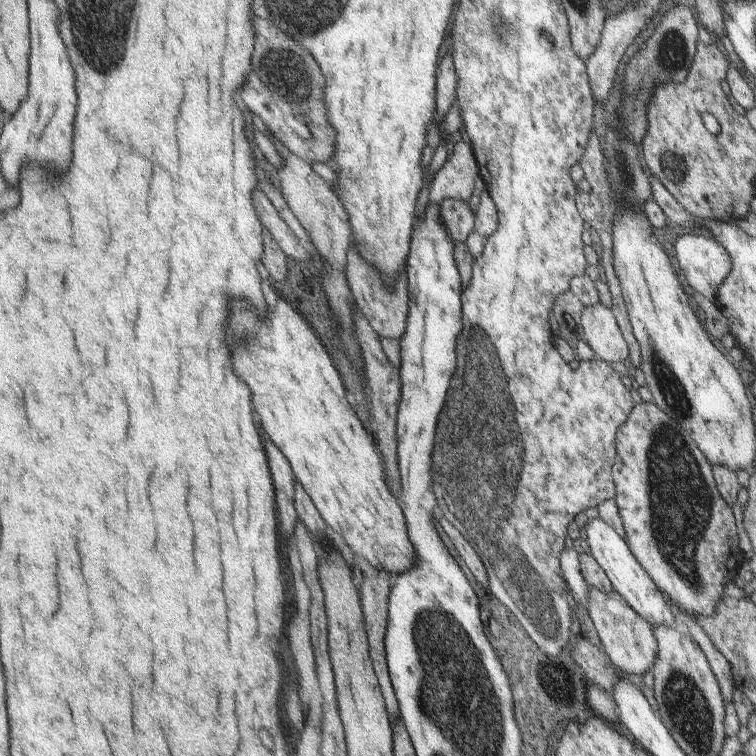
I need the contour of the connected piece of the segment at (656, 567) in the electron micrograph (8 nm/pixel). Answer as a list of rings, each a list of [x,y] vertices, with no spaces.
[[[642,402],[634,405],[629,418],[623,423],[623,428],[619,428],[619,460],[614,460],[614,501],[618,508],[618,515],[624,528],[627,544],[633,556],[651,576],[651,580],[661,590],[663,596],[667,597],[667,600],[681,612],[685,612],[695,619],[696,617],[710,617],[716,612],[718,602],[724,597],[723,588],[729,580],[733,581],[733,572],[737,568],[737,564],[727,564],[727,562],[737,562],[741,550],[737,548],[737,528],[735,528],[735,522],[733,522],[733,516],[731,516],[731,507],[718,491],[716,482],[713,482],[712,468],[709,468],[709,464],[707,464],[706,455],[693,446],[694,439],[691,440],[691,432],[683,432],[683,430],[685,430],[683,426],[675,426],[675,422],[671,422],[667,418],[667,412],[657,408],[655,403]]]

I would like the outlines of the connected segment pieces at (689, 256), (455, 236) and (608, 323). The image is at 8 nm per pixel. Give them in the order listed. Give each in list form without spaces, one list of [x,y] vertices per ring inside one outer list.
[[[680,231],[675,239],[674,252],[687,286],[715,304],[718,288],[721,287],[726,276],[730,274],[732,267],[732,260],[726,249],[713,237],[704,238],[703,236],[695,236],[689,231]]]
[[[443,199],[439,206],[442,223],[450,233],[450,239],[463,242],[470,232],[475,232],[475,208],[456,199]]]
[[[599,302],[587,307],[580,320],[583,341],[592,349],[594,356],[603,362],[615,364],[628,356],[629,349],[623,340],[613,313]]]

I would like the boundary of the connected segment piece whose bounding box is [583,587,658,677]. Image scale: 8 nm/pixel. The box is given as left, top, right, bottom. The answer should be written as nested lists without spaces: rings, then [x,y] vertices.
[[[588,587],[588,595],[583,604],[589,620],[593,623],[599,639],[599,646],[604,650],[607,660],[616,667],[621,674],[634,677],[643,675],[653,664],[658,652],[654,634],[645,624],[645,618],[639,616],[630,606],[613,590],[610,593],[599,592],[596,588]]]

